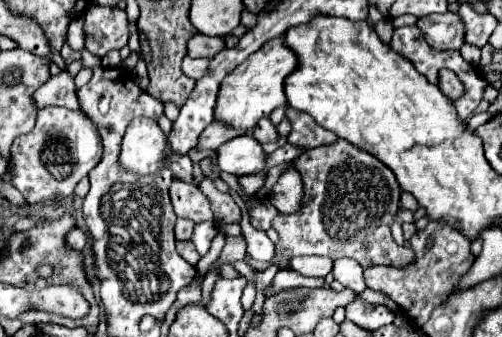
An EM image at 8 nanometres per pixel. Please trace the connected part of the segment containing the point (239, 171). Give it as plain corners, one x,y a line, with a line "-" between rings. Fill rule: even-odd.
253,136
233,138
231,142
219,146
215,154
219,170
235,176
255,174
265,166
265,152
261,150
261,144

